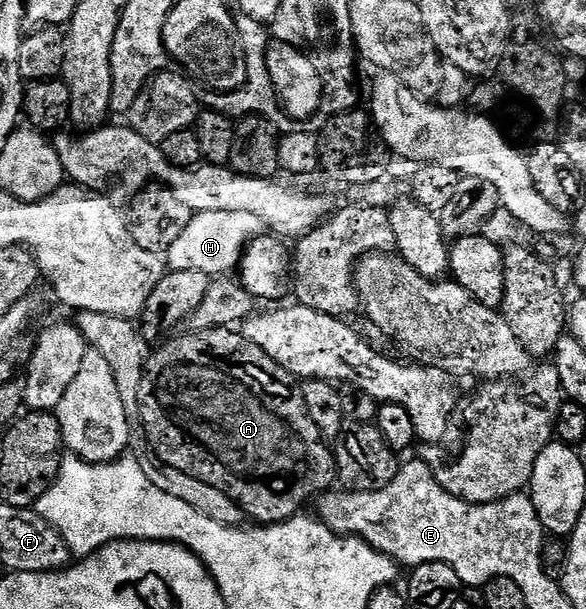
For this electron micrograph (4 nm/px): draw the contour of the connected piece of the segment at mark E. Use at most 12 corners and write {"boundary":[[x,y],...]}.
{"boundary":[[422,458],[376,492],[330,490],[318,519],[399,566],[466,587],[543,555],[530,495],[466,504]]}

